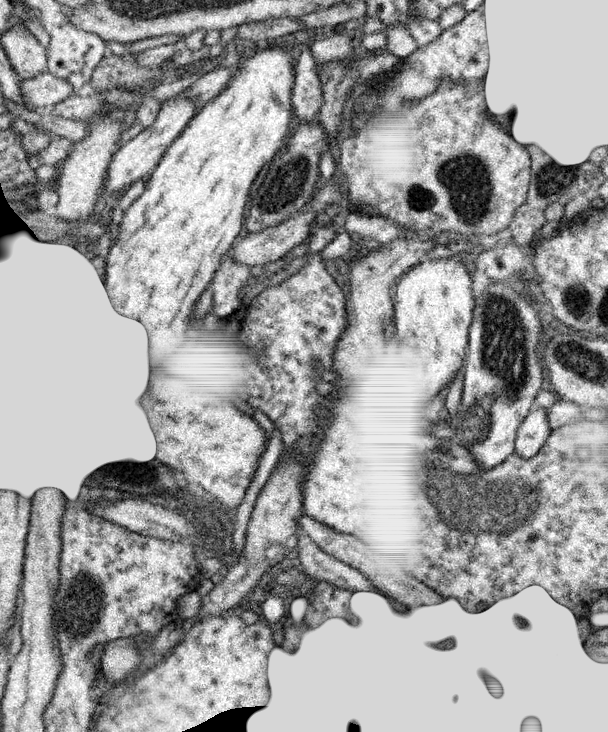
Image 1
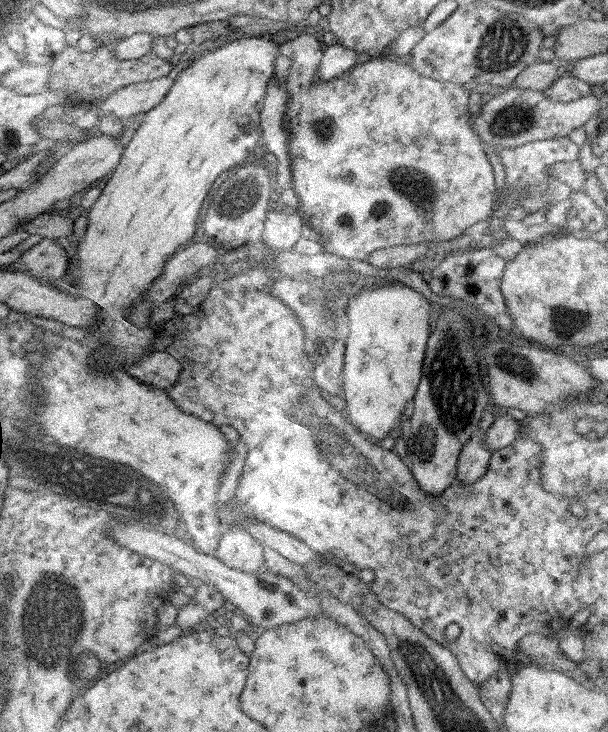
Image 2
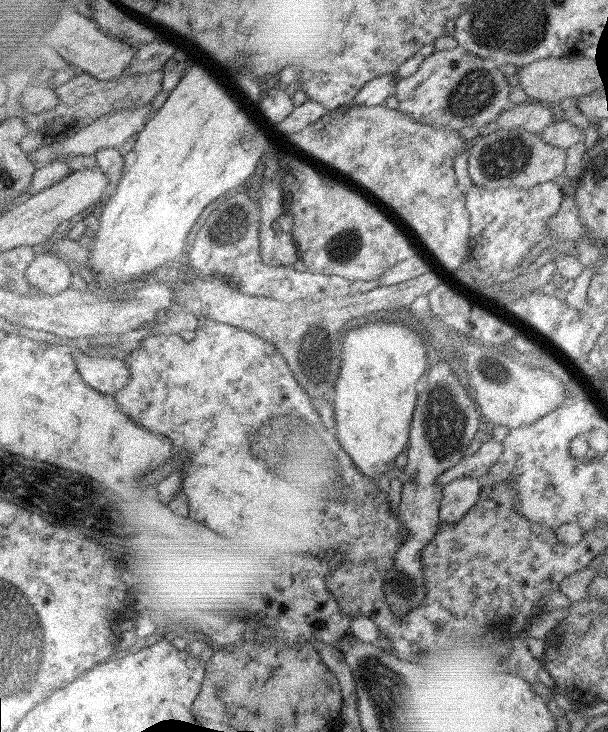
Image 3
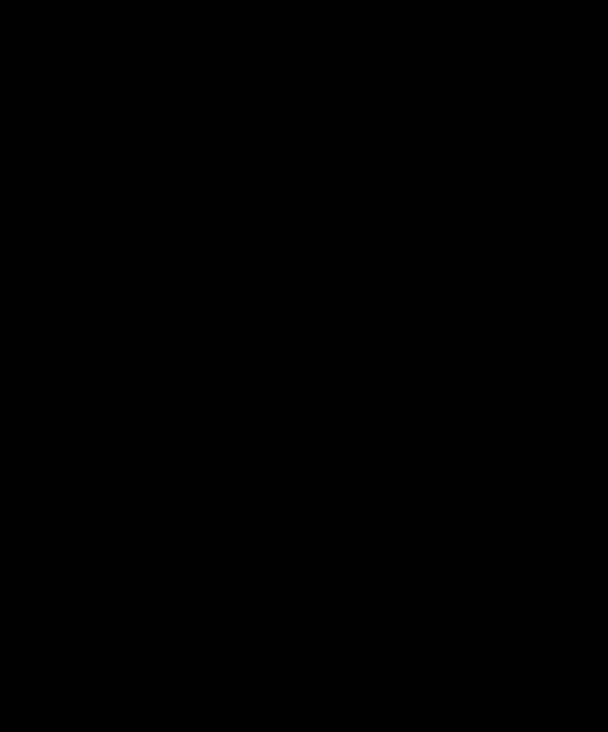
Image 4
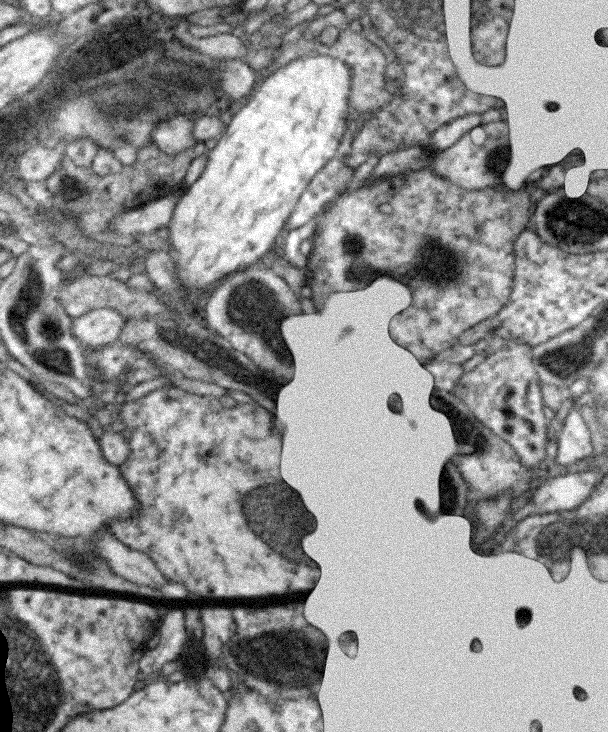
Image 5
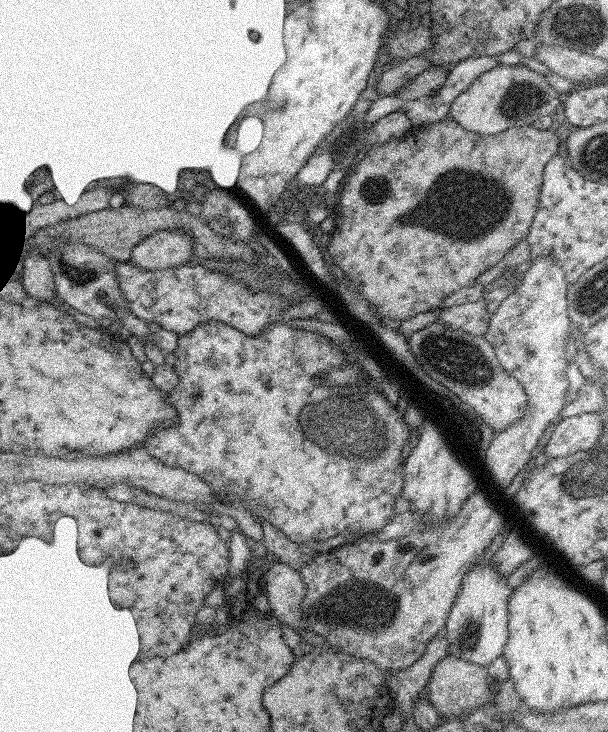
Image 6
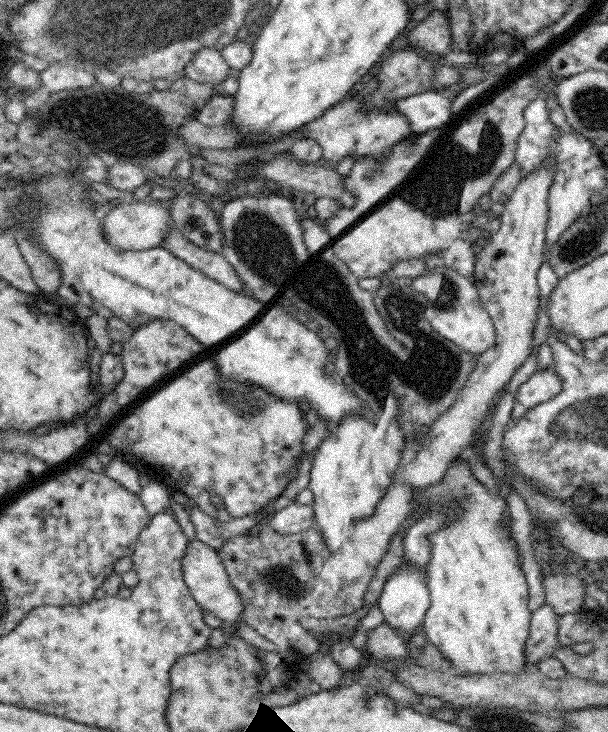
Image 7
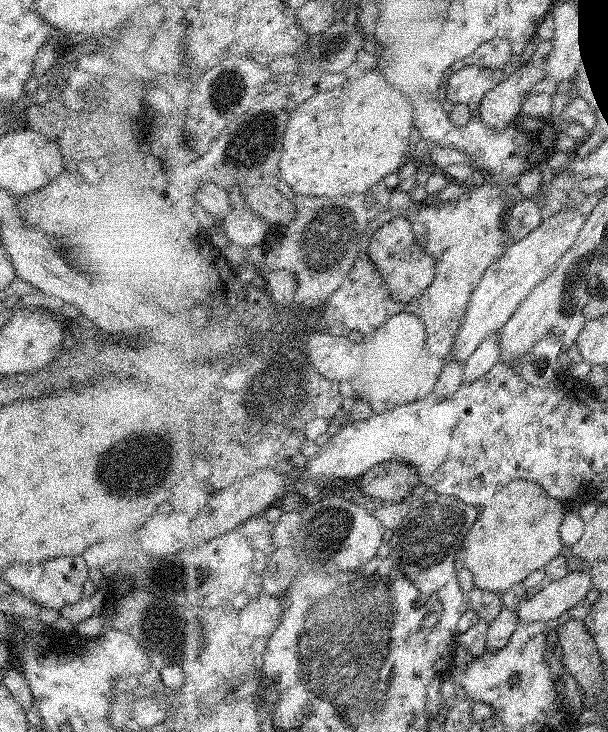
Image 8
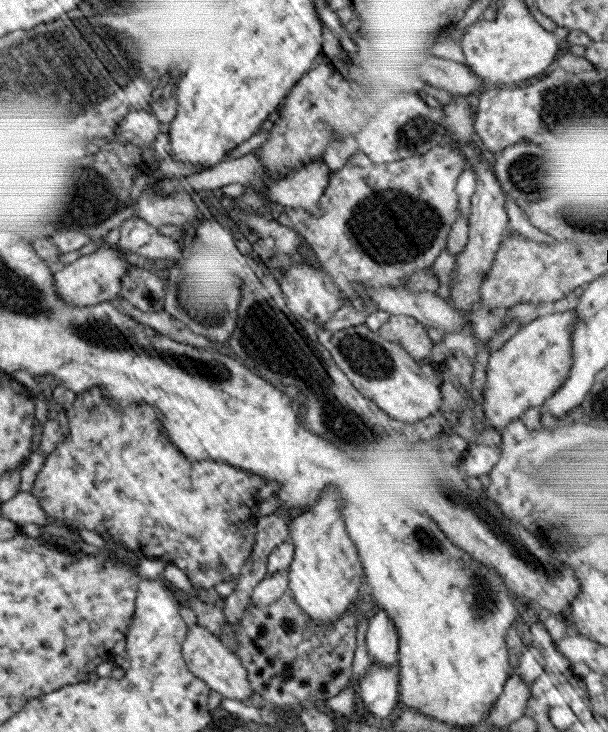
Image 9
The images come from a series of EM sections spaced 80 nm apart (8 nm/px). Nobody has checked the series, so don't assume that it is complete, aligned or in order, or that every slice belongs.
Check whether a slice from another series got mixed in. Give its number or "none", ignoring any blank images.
8

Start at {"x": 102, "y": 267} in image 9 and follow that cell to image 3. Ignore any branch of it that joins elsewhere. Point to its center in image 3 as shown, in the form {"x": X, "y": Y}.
{"x": 48, "y": 274}

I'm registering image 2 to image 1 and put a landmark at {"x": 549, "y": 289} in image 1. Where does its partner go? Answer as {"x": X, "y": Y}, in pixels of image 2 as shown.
{"x": 504, "y": 302}

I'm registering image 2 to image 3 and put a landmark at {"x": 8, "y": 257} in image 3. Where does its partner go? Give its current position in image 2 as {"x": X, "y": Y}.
{"x": 15, "y": 236}

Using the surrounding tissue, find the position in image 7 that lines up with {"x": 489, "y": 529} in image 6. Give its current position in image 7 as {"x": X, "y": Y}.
{"x": 414, "y": 499}

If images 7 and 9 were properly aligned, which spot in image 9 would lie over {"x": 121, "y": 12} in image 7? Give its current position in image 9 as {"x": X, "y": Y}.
{"x": 39, "y": 79}

